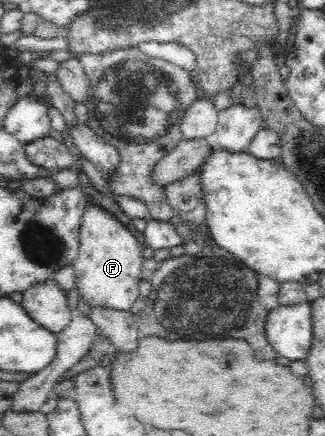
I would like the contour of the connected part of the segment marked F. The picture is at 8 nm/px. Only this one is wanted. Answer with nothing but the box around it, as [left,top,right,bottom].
[71,201,144,311]

